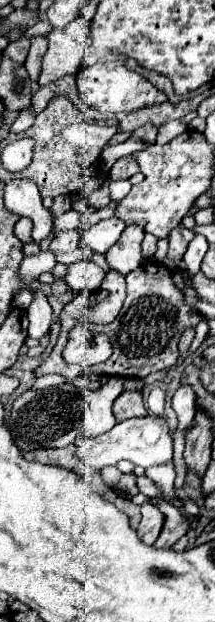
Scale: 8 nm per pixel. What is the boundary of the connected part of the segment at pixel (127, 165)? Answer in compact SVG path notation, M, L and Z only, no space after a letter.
M125 156L125 158L121 158L121 160L117 160L117 162L113 164L113 168L111 168L111 172L109 172L109 178L111 178L111 180L127 180L127 178L131 178L135 172L139 172L139 166L137 166L135 158Z

